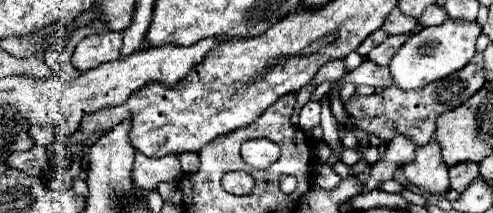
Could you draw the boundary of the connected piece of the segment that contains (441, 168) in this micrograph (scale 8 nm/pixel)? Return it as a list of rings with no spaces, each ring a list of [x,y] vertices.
[[[428,142],[416,150],[416,158],[410,164],[402,166],[406,180],[418,186],[428,194],[444,194],[450,188],[448,182],[448,166],[442,162],[440,146],[436,142]]]

